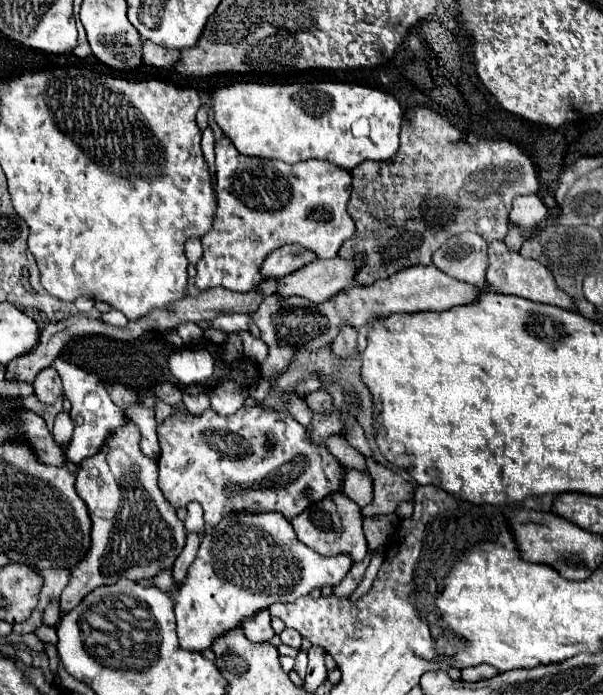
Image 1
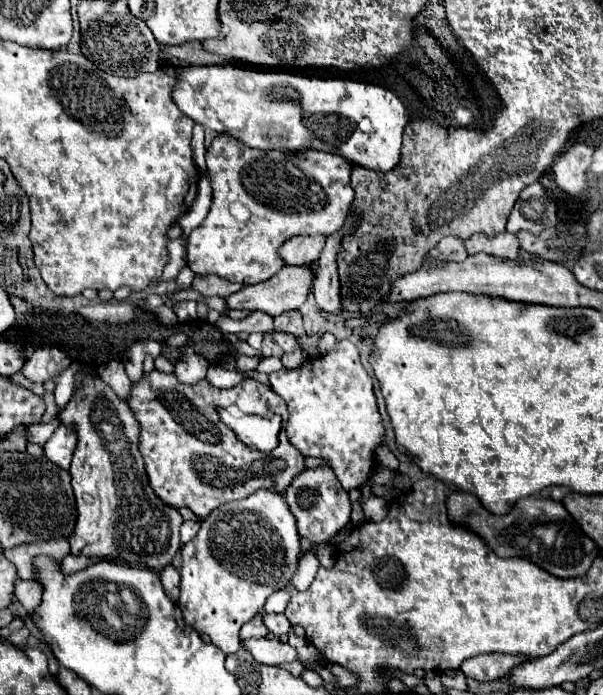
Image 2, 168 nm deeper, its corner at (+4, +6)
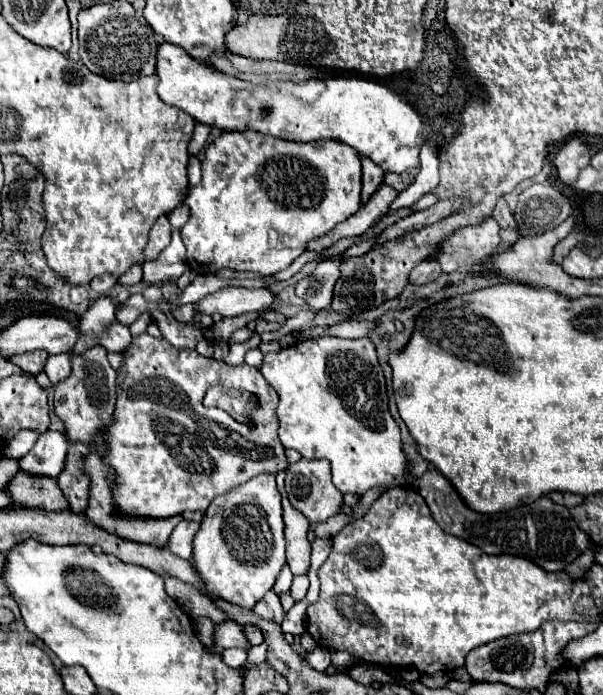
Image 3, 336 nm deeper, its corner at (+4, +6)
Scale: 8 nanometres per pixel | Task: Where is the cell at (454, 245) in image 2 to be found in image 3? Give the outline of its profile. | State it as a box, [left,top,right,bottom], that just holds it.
[410,261,440,285]

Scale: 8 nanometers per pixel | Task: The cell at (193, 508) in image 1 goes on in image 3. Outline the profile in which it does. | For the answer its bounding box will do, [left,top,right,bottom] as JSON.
[168,519,200,557]

